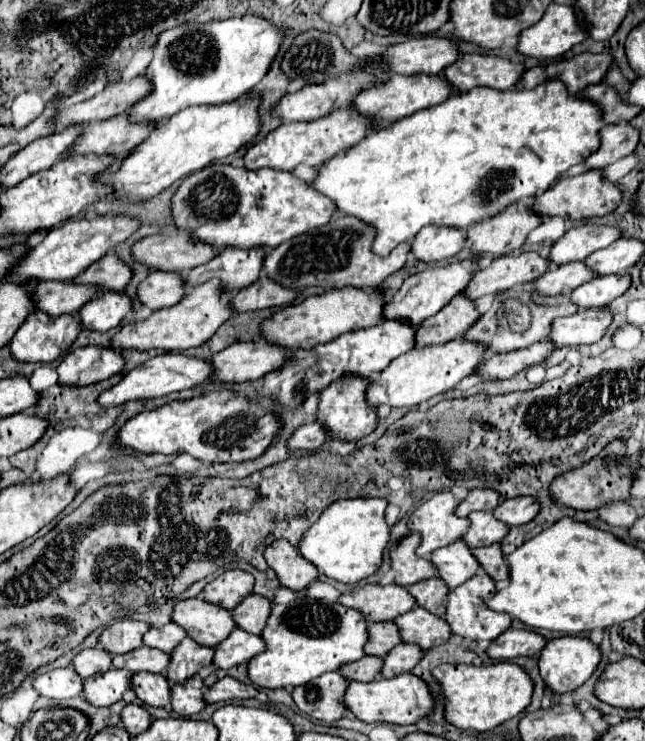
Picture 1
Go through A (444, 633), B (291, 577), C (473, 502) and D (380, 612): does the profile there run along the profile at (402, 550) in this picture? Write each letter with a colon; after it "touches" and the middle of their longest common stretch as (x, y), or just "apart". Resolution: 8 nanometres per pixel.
A: apart
B: apart
C: apart
D: touches (400, 585)

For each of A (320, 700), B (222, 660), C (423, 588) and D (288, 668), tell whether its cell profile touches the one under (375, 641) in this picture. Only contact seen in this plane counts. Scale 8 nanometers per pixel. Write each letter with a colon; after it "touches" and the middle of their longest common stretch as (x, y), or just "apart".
A: apart
B: apart
C: apart
D: touches (367, 640)

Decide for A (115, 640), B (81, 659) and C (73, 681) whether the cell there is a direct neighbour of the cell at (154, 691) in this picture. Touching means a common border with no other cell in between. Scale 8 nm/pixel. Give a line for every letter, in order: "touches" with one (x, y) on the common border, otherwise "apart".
A: apart
B: apart
C: apart

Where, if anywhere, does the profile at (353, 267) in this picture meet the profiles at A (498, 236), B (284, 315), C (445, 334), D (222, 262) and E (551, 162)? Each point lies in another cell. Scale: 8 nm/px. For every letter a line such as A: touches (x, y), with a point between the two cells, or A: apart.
A: apart
B: touches (352, 287)
C: apart
D: touches (262, 261)
E: touches (375, 234)

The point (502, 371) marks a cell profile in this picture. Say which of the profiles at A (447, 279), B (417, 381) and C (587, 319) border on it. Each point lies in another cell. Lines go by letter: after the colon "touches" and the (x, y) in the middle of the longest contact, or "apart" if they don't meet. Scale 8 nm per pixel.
A: apart
B: touches (481, 363)
C: touches (552, 342)

